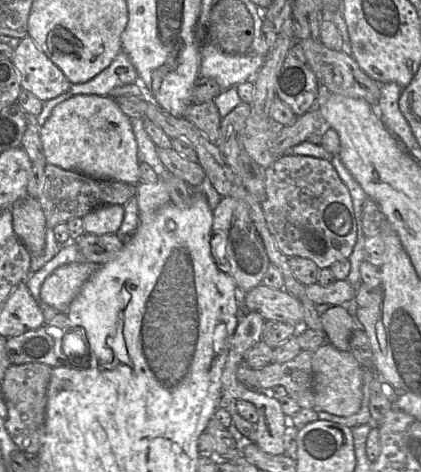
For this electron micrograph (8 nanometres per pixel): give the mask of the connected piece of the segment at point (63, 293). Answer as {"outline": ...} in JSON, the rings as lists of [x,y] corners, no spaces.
{"outline":[[[74,262],[57,268],[43,282],[40,289],[41,300],[59,313],[66,312],[83,284],[98,267],[95,263]]]}

